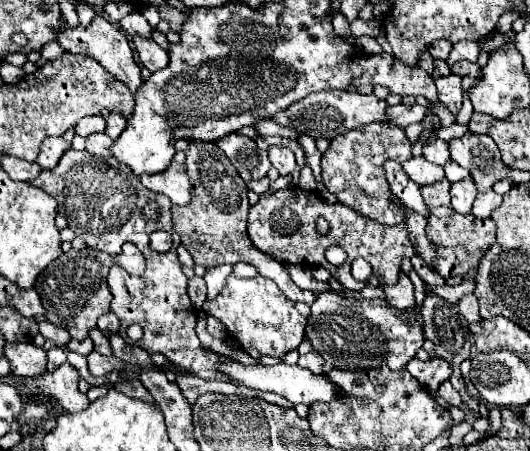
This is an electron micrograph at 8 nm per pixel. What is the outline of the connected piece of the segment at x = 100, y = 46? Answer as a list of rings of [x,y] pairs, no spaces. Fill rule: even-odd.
[[[95,16],[93,22],[83,28],[83,26],[77,26],[77,30],[73,28],[65,28],[65,30],[59,30],[57,34],[57,42],[71,54],[81,54],[81,56],[91,56],[95,58],[103,68],[107,68],[107,72],[111,72],[115,78],[119,78],[121,82],[125,82],[129,86],[129,90],[135,94],[137,88],[141,86],[141,70],[139,70],[139,64],[135,62],[133,58],[133,50],[125,38],[125,34],[111,22],[107,22],[105,18],[101,16]]]

